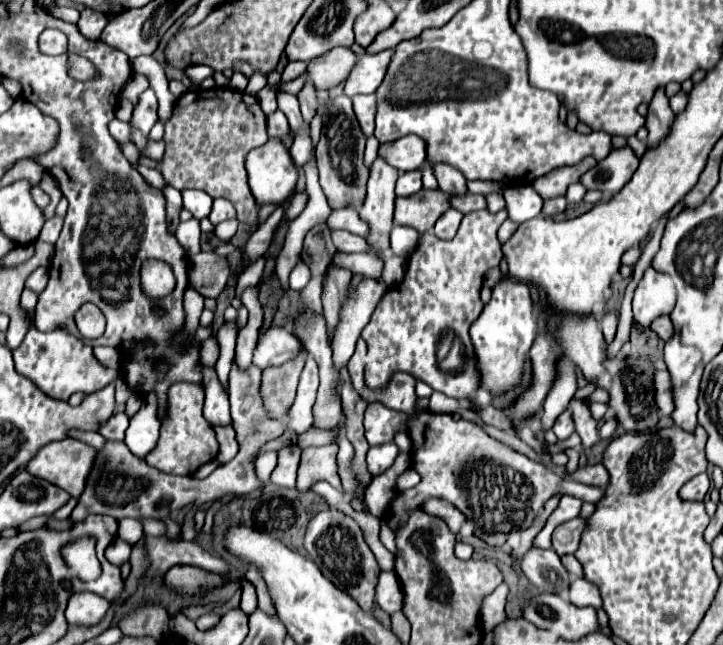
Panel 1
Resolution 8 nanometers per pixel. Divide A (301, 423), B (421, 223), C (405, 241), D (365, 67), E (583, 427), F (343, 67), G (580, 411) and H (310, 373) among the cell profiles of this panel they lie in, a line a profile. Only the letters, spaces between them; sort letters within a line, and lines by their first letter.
A H
B
C
D
E G
F

